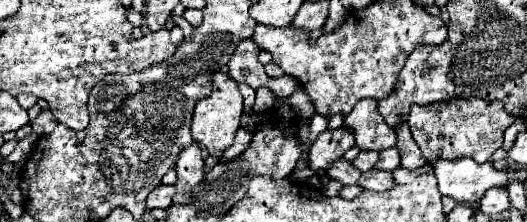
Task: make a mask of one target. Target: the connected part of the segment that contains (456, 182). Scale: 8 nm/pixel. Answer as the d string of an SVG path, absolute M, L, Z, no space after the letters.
M437 159L429 161L439 181L439 191L457 203L477 203L493 185L505 185L509 175L491 163L475 163L473 159Z

